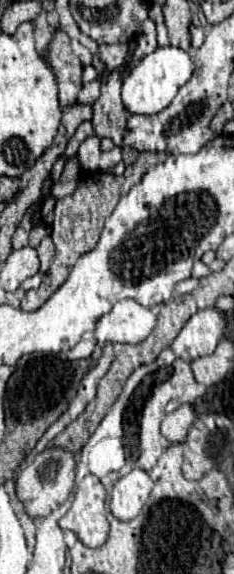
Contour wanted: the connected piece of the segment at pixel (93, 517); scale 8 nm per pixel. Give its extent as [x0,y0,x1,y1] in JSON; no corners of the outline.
[59,474,109,548]

